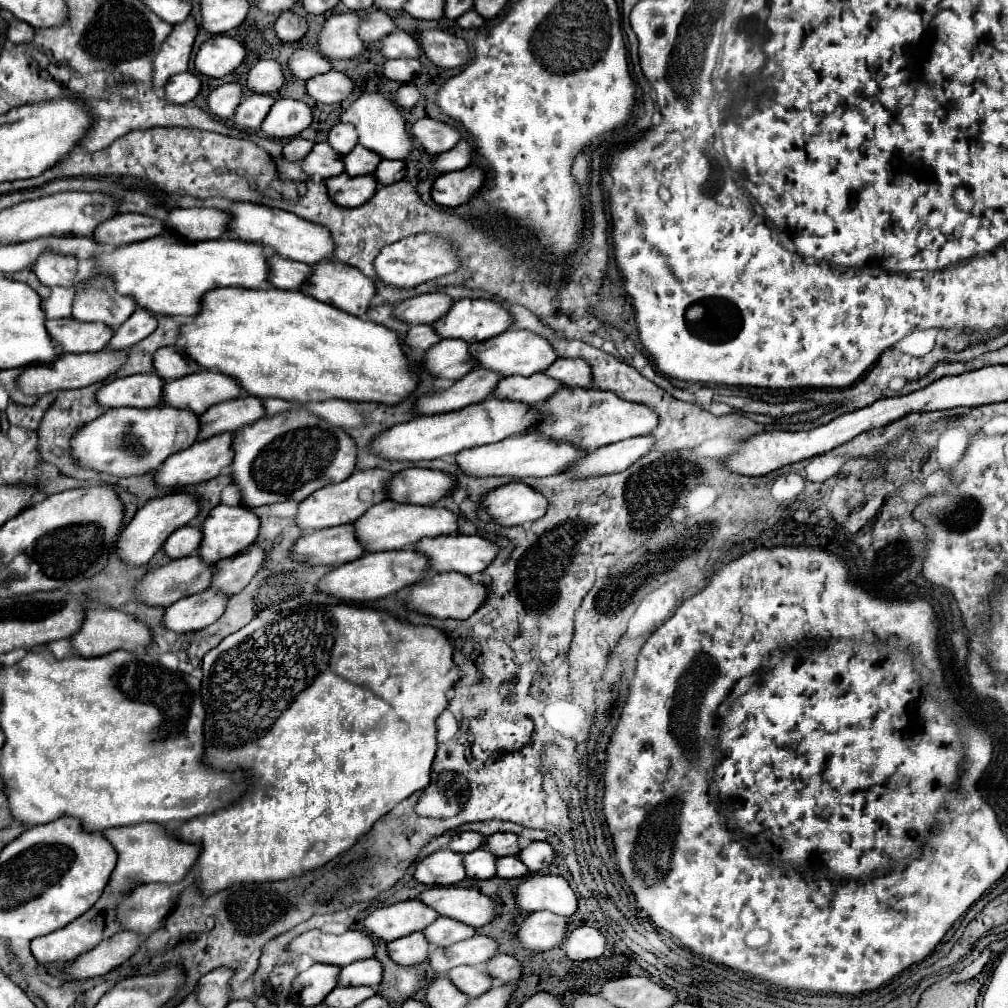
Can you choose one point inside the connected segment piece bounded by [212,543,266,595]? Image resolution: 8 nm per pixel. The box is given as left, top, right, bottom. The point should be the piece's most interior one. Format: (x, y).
(234, 573)

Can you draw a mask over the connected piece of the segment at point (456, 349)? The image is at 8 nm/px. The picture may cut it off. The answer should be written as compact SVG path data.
M442 339L426 353L424 367L438 377L458 381L462 375L470 373L476 367L476 361L470 357L470 347L466 341Z

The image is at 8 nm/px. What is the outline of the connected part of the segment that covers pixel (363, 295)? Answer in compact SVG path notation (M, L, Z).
M320 261L320 265L312 267L312 277L310 281L302 287L304 293L316 297L322 303L334 305L340 311L346 311L350 315L358 315L364 317L364 313L368 311L372 299L376 297L376 283L372 279L368 279L362 271L348 267L344 263L336 263L336 261Z

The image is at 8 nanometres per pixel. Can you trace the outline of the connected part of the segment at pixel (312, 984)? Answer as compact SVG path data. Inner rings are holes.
M316 963L294 981L292 999L304 1005L318 1005L338 985L338 965Z

